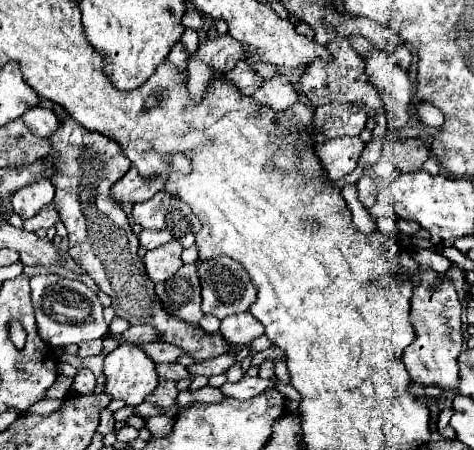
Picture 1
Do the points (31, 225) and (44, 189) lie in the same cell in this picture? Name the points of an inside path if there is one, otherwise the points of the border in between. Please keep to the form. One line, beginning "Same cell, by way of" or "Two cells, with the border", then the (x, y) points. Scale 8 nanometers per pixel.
Two cells, with the border (24, 221), (28, 220), (29, 218), (32, 218), (33, 216), (36, 216), (45, 206), (48, 206), (53, 201)

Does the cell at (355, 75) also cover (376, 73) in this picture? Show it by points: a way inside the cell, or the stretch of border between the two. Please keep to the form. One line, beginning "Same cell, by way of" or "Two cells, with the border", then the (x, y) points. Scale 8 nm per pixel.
Two cells, with the border (362, 55), (367, 82), (374, 86), (375, 90), (379, 93), (384, 109)

